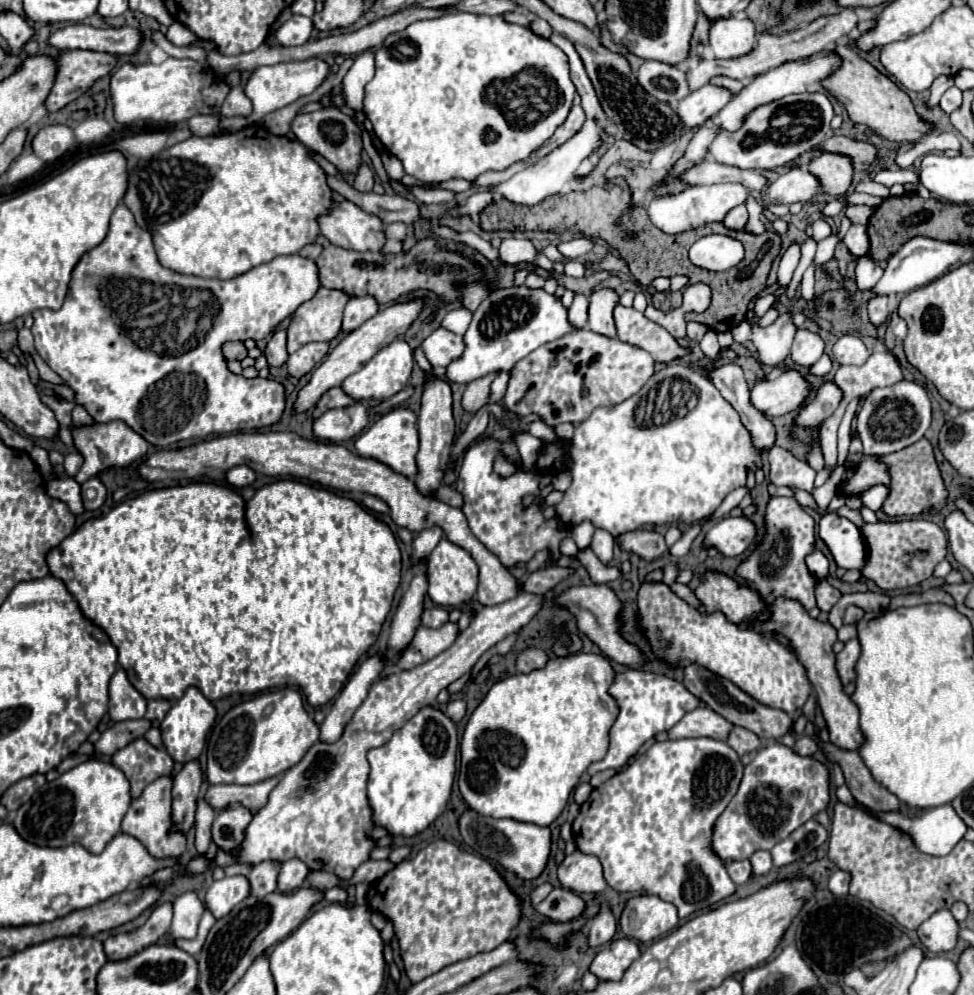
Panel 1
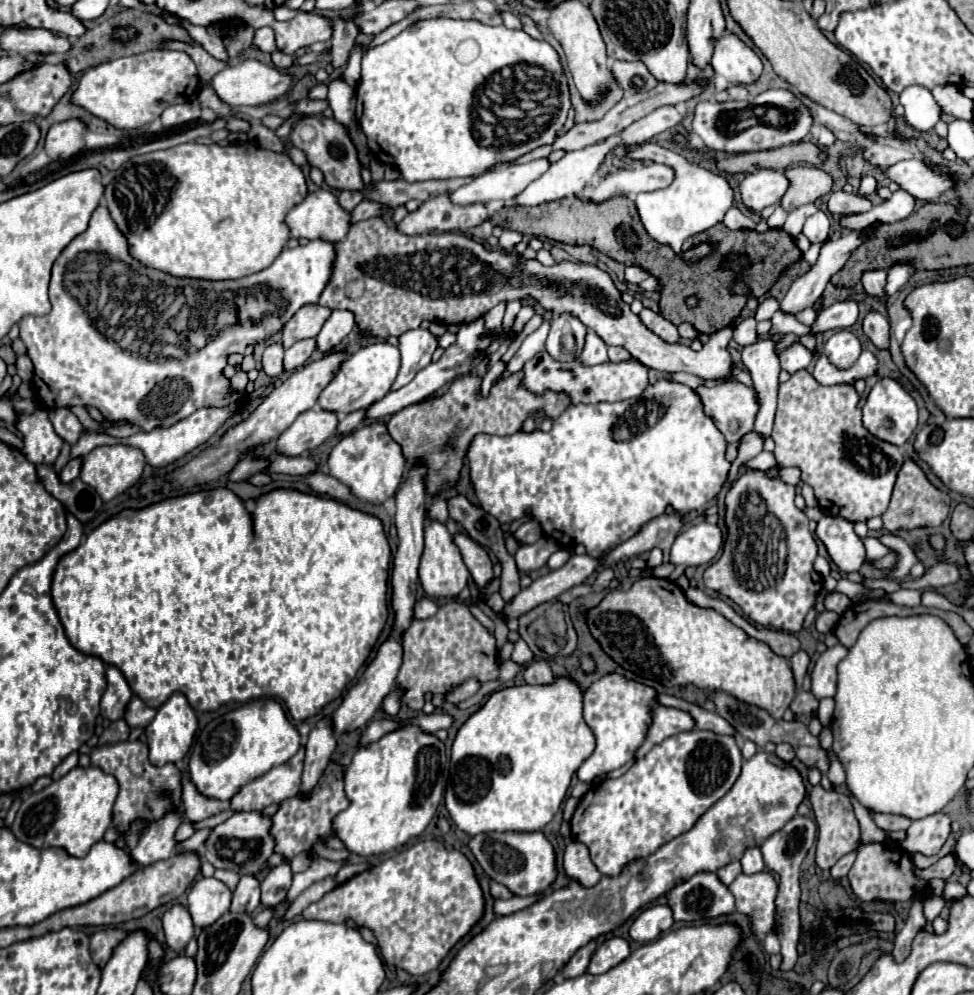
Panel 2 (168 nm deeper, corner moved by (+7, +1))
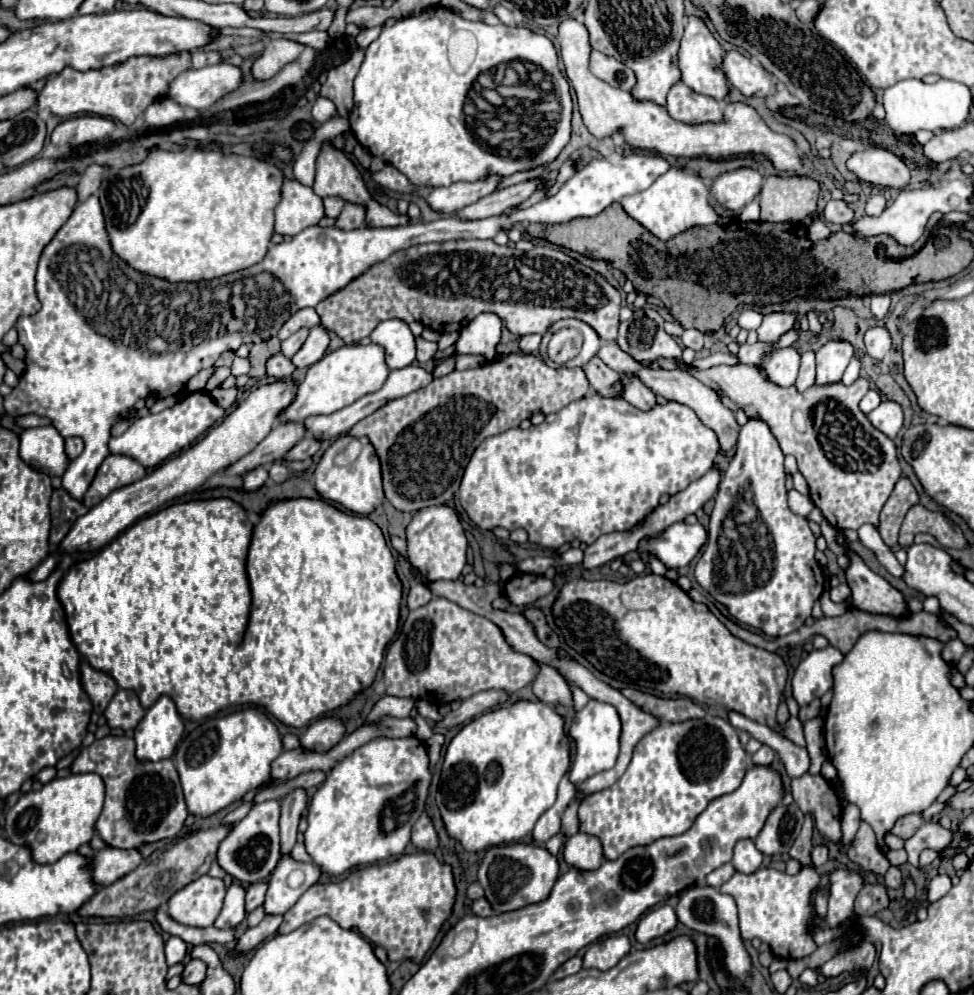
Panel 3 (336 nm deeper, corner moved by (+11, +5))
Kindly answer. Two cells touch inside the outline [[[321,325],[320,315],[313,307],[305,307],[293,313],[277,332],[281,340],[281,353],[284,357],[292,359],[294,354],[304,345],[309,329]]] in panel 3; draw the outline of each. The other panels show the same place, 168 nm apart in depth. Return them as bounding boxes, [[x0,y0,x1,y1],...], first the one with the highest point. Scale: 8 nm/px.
[[277,307,321,341],[281,329,308,359]]

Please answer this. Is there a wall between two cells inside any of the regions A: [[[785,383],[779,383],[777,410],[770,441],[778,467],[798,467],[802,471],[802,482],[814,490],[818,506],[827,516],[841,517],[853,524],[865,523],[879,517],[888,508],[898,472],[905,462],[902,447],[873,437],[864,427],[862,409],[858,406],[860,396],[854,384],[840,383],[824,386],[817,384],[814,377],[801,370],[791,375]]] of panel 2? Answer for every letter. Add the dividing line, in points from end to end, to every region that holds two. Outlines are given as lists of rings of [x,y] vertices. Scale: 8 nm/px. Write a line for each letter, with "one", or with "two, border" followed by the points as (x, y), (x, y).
A: one

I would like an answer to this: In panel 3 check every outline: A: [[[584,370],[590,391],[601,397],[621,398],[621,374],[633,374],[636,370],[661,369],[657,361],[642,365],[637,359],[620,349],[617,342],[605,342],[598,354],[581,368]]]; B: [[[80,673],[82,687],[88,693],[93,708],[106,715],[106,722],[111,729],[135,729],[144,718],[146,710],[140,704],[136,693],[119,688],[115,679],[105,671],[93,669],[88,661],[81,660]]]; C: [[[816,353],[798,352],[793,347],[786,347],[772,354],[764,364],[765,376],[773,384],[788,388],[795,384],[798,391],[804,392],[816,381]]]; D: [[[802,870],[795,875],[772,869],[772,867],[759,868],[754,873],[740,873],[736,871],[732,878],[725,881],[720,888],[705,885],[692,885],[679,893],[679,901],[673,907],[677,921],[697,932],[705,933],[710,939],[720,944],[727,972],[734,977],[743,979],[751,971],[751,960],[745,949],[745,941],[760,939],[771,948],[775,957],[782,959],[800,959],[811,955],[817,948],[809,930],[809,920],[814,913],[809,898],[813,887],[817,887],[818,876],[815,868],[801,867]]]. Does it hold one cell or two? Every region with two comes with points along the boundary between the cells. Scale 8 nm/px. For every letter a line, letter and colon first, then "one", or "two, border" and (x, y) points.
A: two, border (596, 354), (608, 365), (620, 374)
B: two, border (119, 689), (112, 695), (105, 708), (100, 711)
C: two, border (801, 354), (799, 369), (795, 383)
D: two, border (718, 889), (725, 892), (735, 901), (739, 936), (743, 942)

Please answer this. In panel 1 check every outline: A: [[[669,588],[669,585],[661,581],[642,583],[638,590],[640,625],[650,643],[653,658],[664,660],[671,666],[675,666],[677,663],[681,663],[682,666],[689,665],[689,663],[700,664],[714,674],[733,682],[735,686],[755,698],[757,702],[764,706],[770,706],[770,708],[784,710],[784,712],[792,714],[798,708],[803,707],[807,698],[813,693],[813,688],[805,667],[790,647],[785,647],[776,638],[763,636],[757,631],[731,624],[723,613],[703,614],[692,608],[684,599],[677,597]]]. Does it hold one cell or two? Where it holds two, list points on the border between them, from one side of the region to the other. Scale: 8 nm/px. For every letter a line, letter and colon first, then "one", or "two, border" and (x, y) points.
A: one

